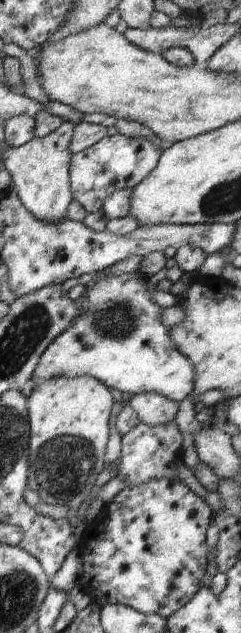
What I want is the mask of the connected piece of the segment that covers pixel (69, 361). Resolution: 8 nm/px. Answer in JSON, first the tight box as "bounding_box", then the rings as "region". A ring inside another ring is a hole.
{"bounding_box":[31,272,195,403],"region":[[[138,272],[126,273],[121,276],[107,278],[105,273],[88,285],[87,291],[79,301],[79,317],[76,319],[76,322],[68,328],[68,330],[65,330],[60,334],[60,336],[57,336],[54,339],[54,342],[49,344],[48,348],[46,348],[42,353],[42,356],[39,358],[31,376],[31,379],[34,380],[34,382],[40,384],[53,378],[76,378],[82,375],[90,375],[97,378],[100,382],[103,382],[108,388],[116,388],[116,390],[120,390],[120,392],[123,392],[125,396],[141,395],[144,393],[158,393],[179,403],[194,394],[195,368],[192,366],[192,363],[174,346],[169,335],[170,326],[165,326],[160,320],[162,308],[154,304],[154,302],[151,302],[154,292],[150,293],[146,291],[147,279],[145,278],[145,281],[142,281],[137,278],[137,274]]]}

